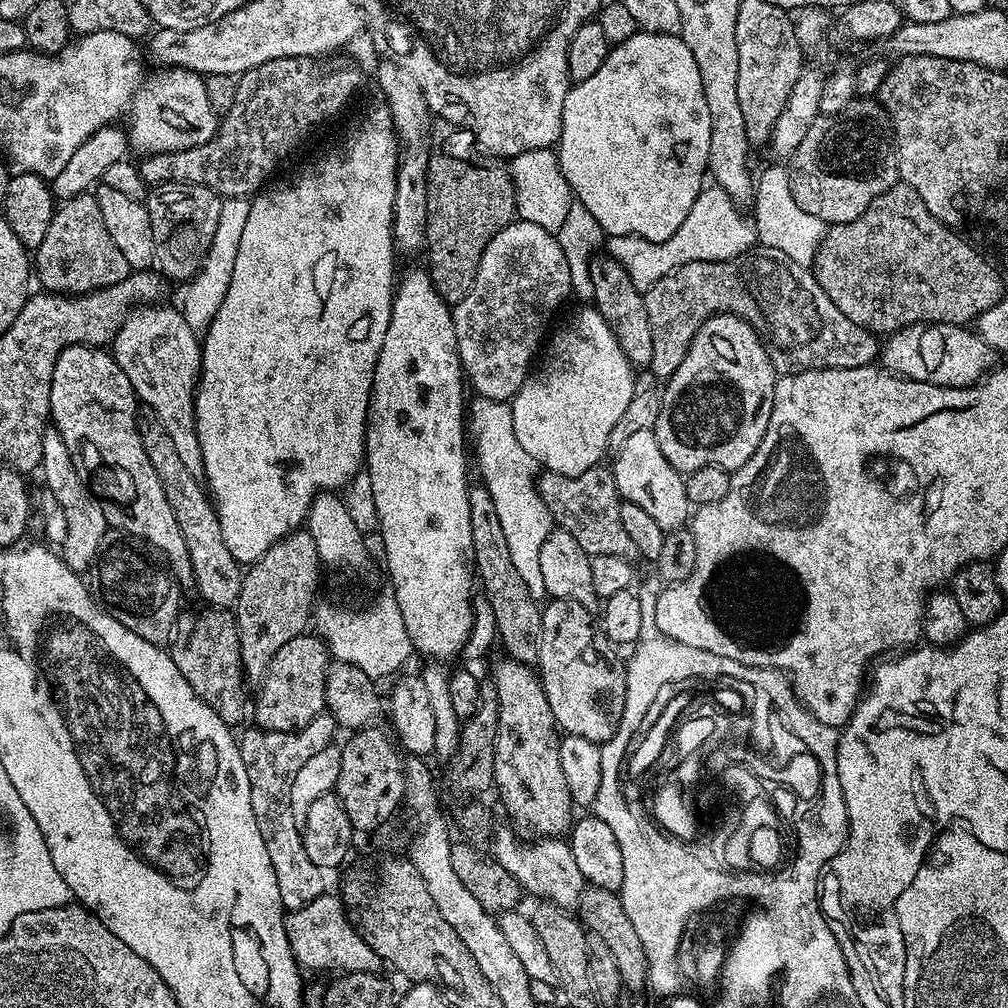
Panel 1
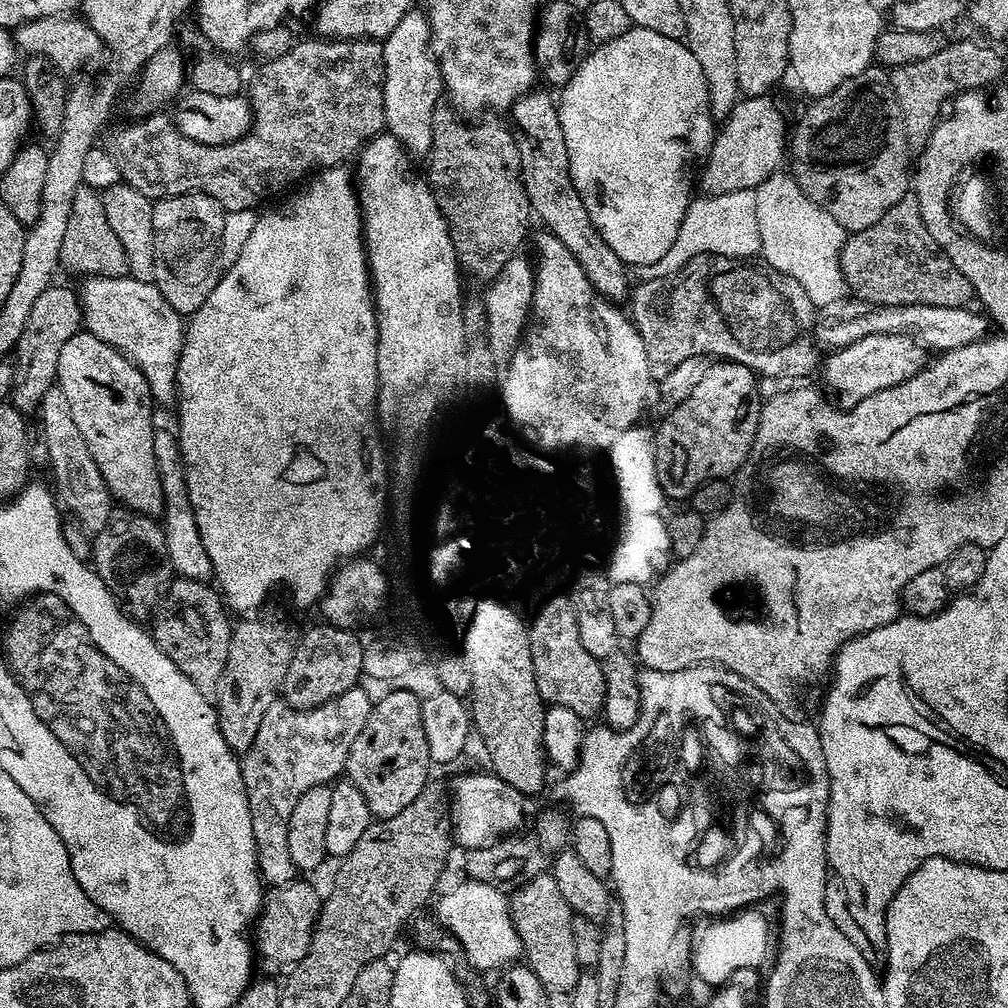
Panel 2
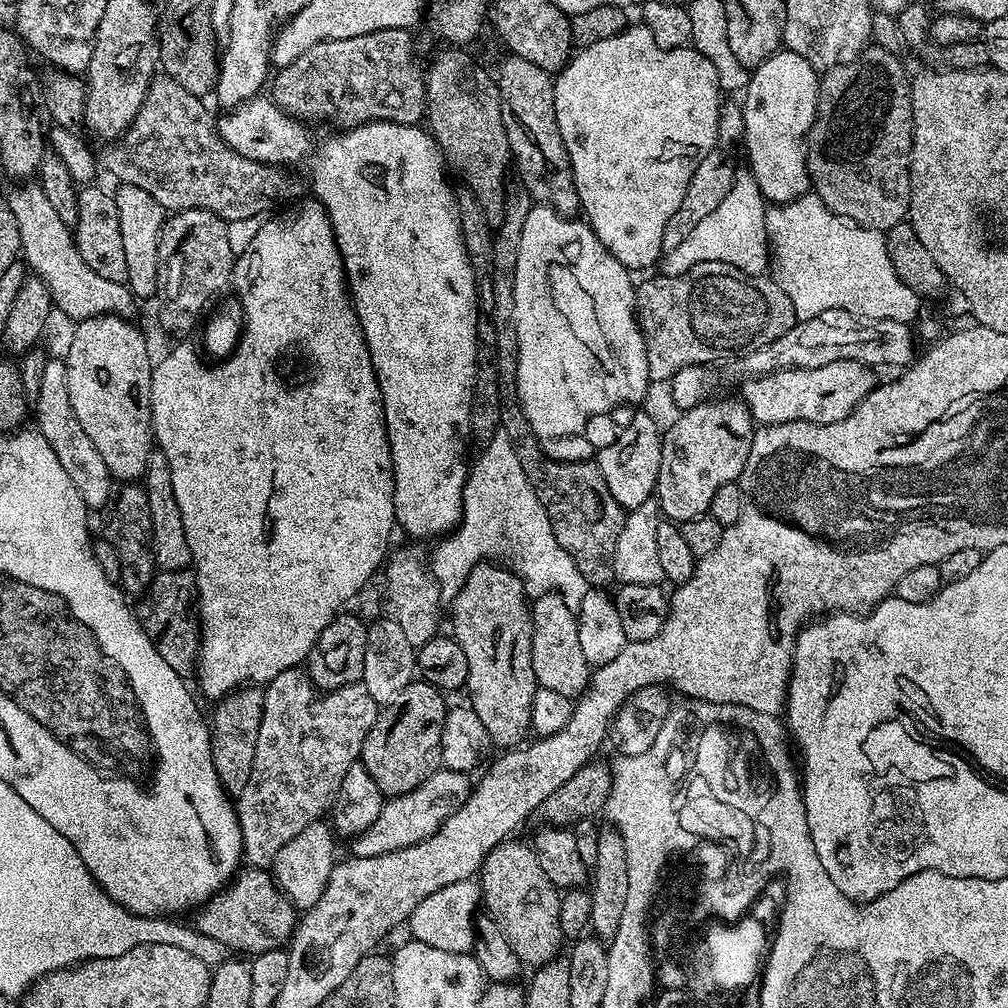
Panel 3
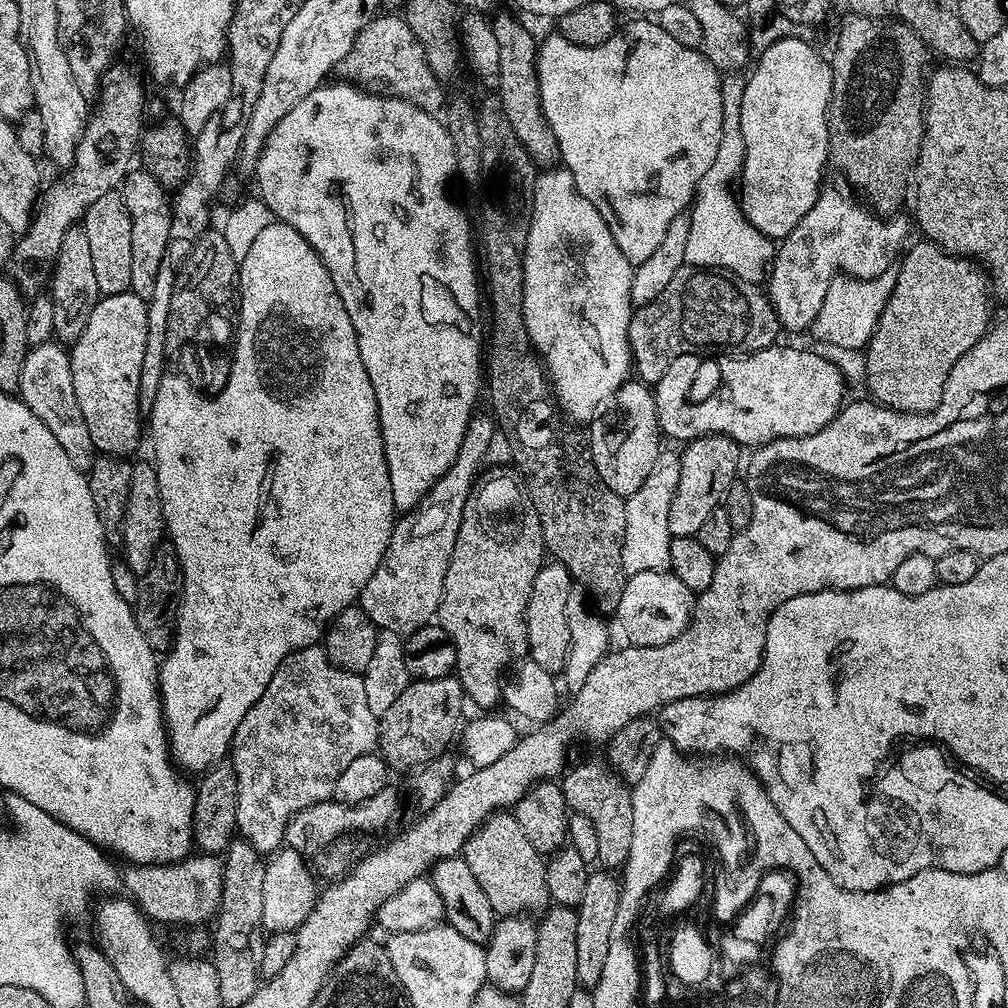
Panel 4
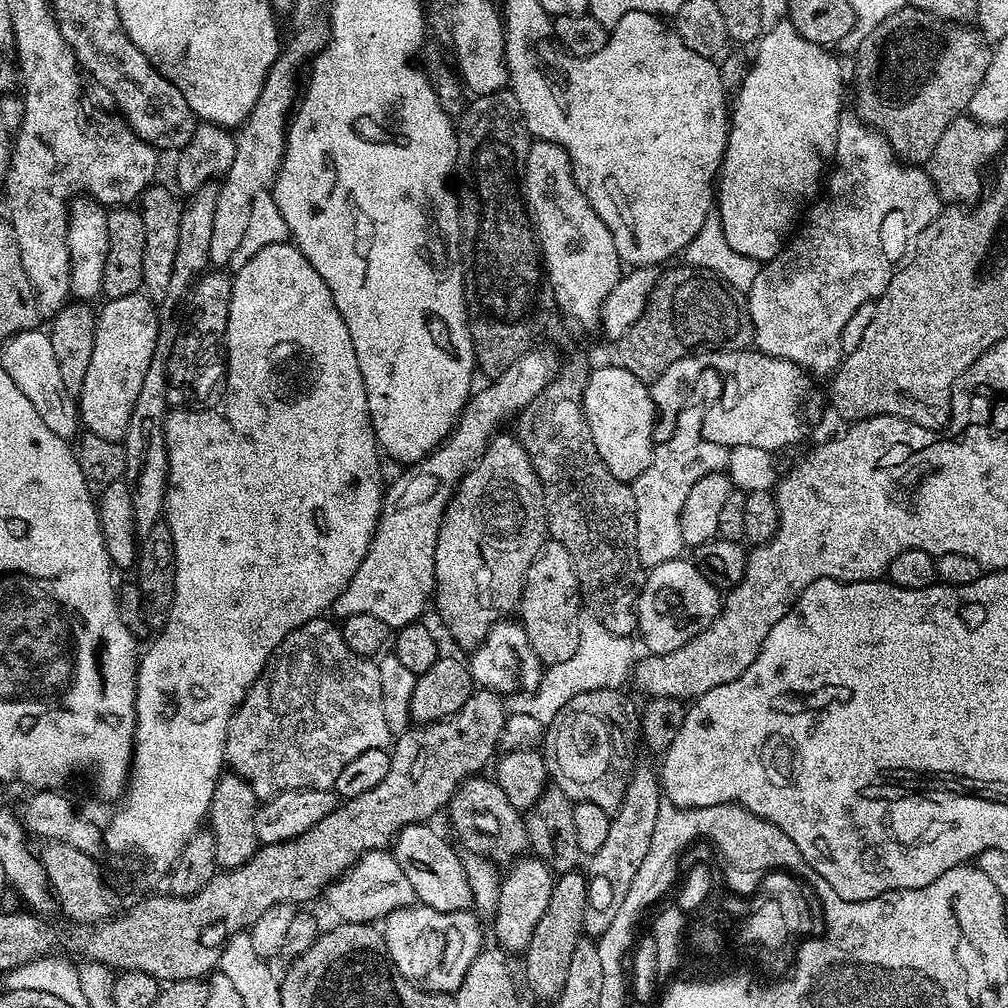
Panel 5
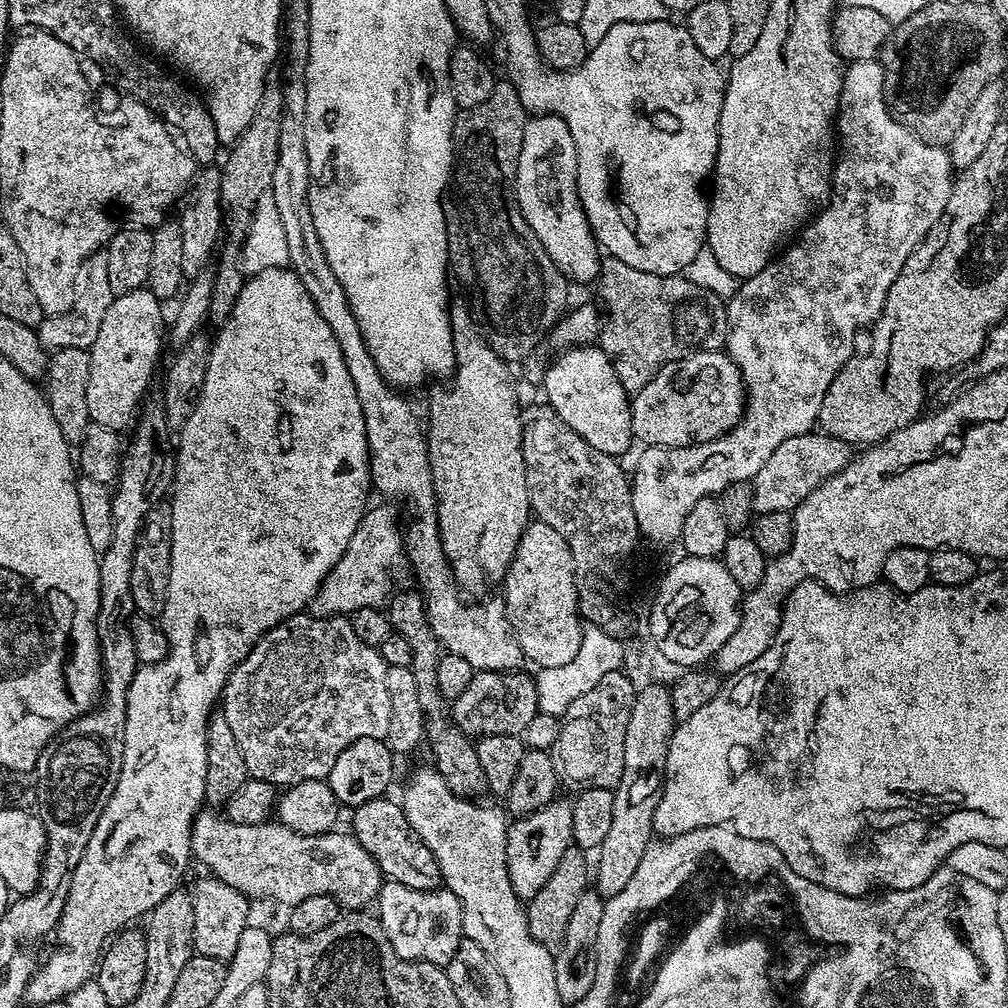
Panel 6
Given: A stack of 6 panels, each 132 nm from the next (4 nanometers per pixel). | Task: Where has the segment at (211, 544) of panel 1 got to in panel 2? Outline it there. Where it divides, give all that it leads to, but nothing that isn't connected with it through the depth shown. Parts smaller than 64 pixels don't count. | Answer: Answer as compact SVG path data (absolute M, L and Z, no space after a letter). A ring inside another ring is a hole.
M157 427L154 431L154 458L158 462L158 474L162 482L164 495L164 514L162 527L166 538L166 550L170 554L173 573L177 577L185 576L191 580L205 582L213 579L210 556L202 546L202 538L198 534L198 522L194 522L194 510L190 506L190 494L186 490L186 474L184 460L180 457L180 441L175 431Z

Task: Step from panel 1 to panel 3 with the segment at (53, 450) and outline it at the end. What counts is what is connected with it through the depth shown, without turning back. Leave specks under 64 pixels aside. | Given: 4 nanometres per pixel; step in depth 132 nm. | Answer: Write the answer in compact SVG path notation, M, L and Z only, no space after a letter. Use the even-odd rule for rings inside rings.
M50 358L46 362L46 370L42 370L42 386L38 389L38 402L34 406L35 427L50 442L50 450L58 454L58 462L62 462L70 482L74 482L78 494L82 494L82 502L90 510L103 509L114 496L114 477L106 470L106 462L102 462L102 454L94 447L94 442L82 430L82 422L74 414L74 406L70 406L70 390L66 386L66 363L63 359Z

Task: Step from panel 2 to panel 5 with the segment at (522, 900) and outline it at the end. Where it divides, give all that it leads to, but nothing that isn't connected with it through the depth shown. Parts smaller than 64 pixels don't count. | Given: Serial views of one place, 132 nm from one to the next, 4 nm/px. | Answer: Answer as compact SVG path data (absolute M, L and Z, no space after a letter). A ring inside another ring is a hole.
M484 774L467 776L452 795L446 816L452 819L452 828L457 836L455 839L462 848L464 843L465 853L482 856L497 865L504 866L513 858L519 858L529 851L528 831L524 825L525 817L521 809L510 806L510 798L502 794L502 786L498 786L495 779L488 777L487 780L486 777Z

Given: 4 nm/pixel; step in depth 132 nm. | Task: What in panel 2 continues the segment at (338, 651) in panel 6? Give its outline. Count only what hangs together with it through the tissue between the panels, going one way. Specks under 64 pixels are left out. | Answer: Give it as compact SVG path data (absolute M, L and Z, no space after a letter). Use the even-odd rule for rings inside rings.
M357 686L346 690L346 694L317 708L292 708L282 698L278 698L262 717L262 726L258 726L254 746L250 746L250 750L243 753L244 785L250 806L250 822L254 826L256 861L260 867L261 881L265 885L281 888L297 879L298 870L292 864L288 841L288 827L290 814L294 814L294 802L298 802L298 798L302 798L302 794L306 794L306 790L313 786L331 785L344 772L350 746L354 746L354 738L358 738L362 726L366 726L366 718L370 718L372 713L373 697L368 697L362 689L363 687Z

